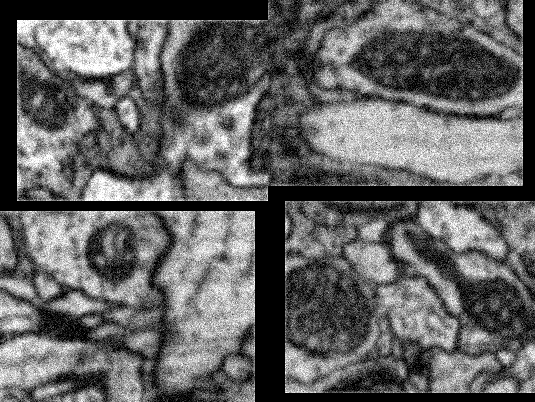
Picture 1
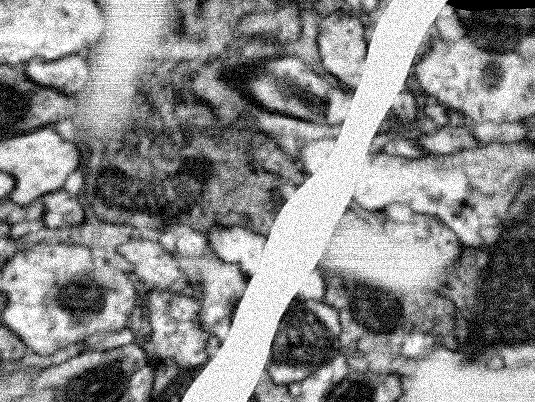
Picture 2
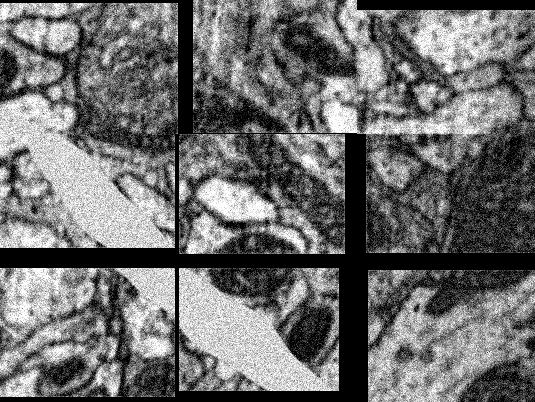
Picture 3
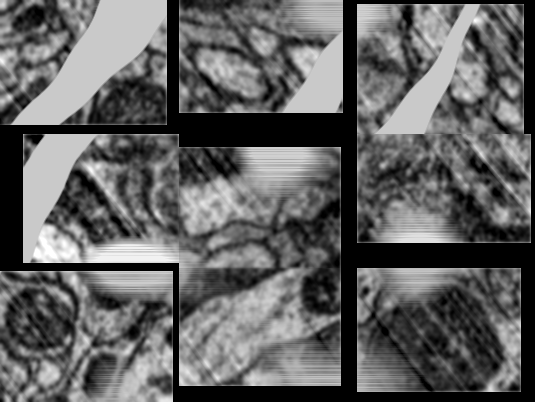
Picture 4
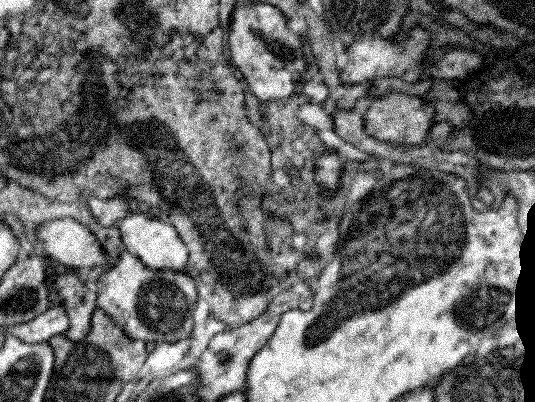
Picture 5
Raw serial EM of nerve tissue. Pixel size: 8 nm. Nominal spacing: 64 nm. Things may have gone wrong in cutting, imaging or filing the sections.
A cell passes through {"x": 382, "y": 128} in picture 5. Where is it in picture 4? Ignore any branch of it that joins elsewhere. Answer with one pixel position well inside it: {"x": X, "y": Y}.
{"x": 363, "y": 280}

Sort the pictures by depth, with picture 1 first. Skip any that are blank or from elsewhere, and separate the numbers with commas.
1, 2, 3, 4, 5

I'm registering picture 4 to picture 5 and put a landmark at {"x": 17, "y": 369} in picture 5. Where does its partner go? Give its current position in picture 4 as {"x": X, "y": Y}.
{"x": 32, "y": 88}

